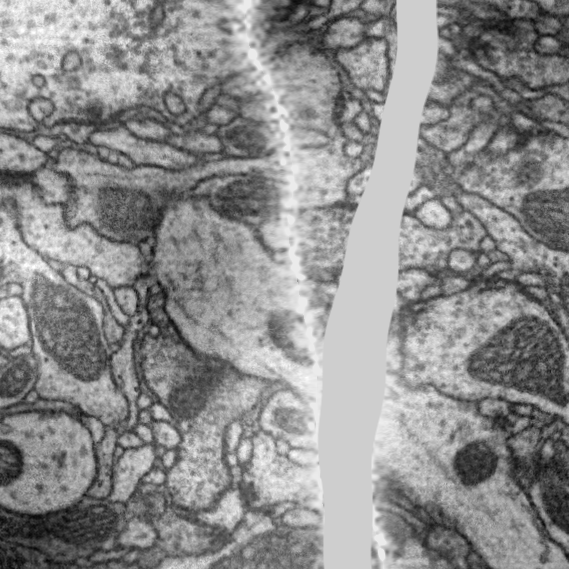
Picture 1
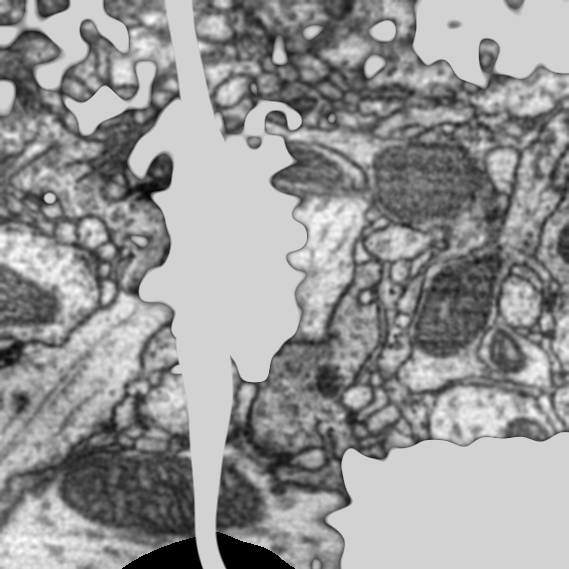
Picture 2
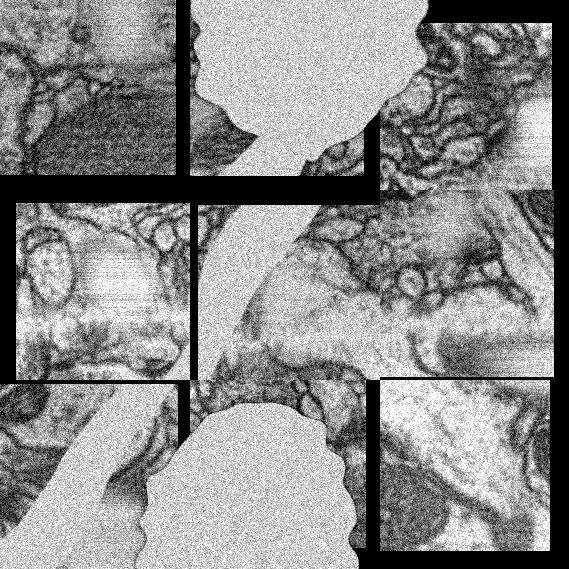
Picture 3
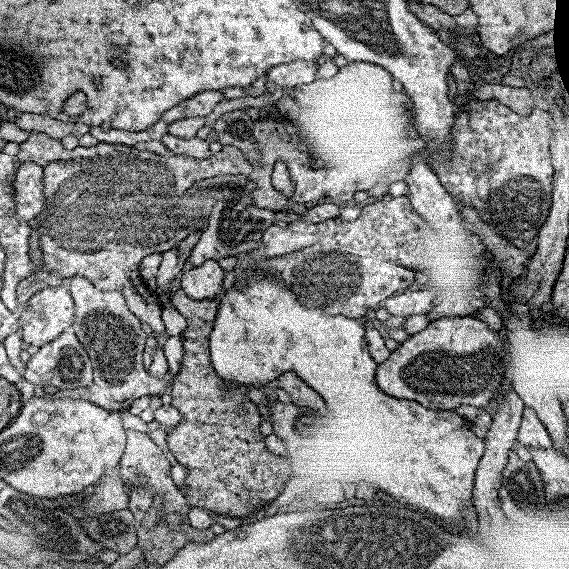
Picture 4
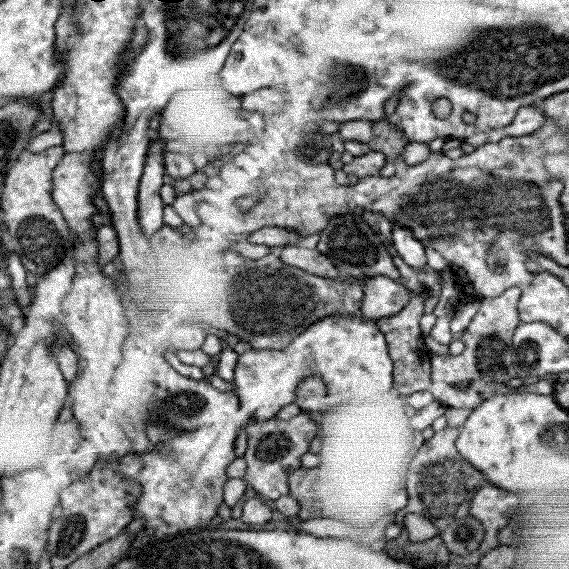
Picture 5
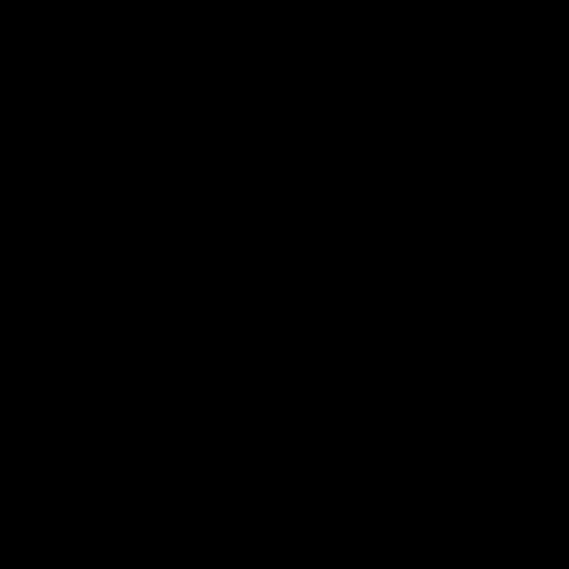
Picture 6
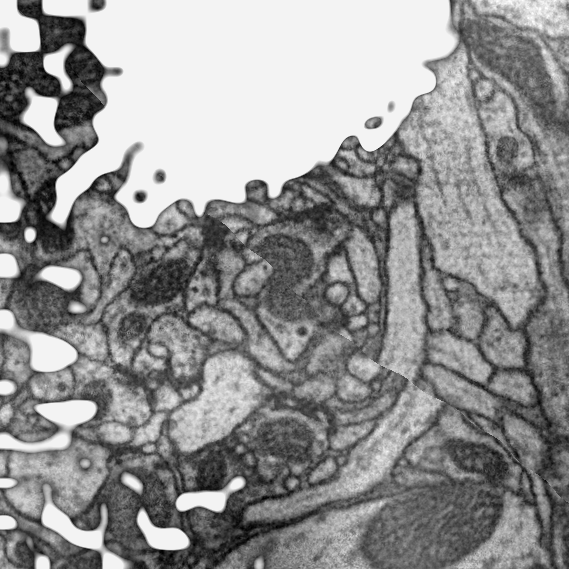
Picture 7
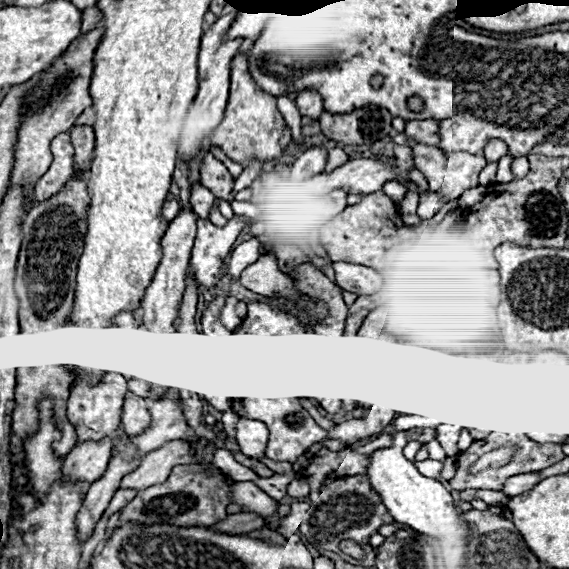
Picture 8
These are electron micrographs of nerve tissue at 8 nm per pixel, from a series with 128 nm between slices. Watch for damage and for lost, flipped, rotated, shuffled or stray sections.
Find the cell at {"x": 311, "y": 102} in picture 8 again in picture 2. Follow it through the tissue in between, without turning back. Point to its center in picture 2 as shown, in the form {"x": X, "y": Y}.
{"x": 212, "y": 26}

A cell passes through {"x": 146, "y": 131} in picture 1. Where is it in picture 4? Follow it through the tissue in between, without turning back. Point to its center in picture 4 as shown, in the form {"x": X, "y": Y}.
{"x": 186, "y": 128}

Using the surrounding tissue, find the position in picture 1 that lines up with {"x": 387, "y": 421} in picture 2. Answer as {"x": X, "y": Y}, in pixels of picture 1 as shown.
{"x": 132, "y": 449}

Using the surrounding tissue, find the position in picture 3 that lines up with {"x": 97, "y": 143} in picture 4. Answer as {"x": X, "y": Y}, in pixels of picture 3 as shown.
{"x": 118, "y": 88}

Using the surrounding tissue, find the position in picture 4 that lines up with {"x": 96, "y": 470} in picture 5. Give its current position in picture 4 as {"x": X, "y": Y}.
{"x": 479, "y": 427}

